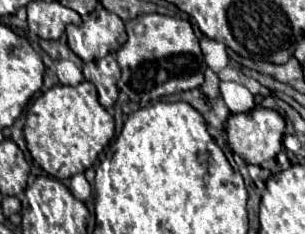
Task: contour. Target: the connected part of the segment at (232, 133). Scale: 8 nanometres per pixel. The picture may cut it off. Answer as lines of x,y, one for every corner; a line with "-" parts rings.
257,107
251,109
247,113
237,113
237,115
229,115
227,125
225,125
225,133
227,133
227,145
245,161
245,163
265,163
269,159
273,159
281,149
283,149
283,133
285,133
285,121
283,117
273,111
273,109
265,109
265,107

